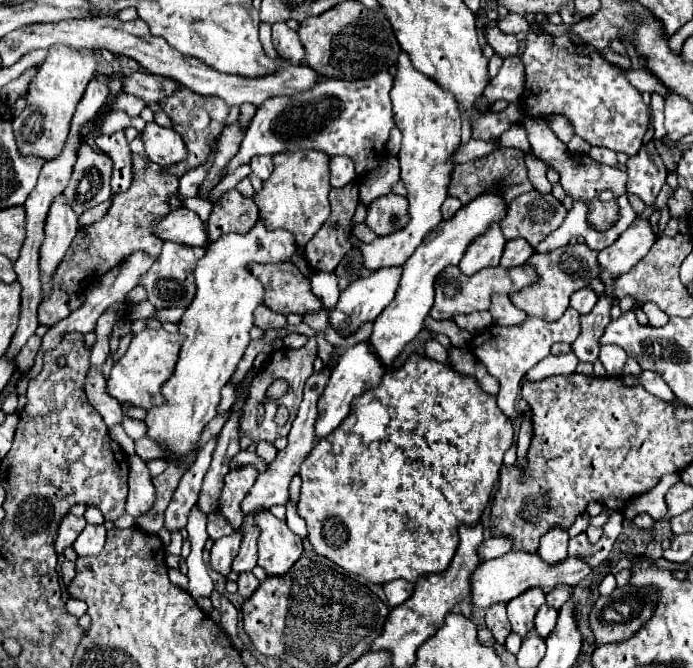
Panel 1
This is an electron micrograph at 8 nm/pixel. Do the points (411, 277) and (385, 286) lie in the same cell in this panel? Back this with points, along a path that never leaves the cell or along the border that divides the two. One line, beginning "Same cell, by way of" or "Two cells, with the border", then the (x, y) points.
Two cells, with the border (374, 322), (376, 317), (383, 313), (383, 310), (391, 304), (395, 297), (401, 277), (401, 267)

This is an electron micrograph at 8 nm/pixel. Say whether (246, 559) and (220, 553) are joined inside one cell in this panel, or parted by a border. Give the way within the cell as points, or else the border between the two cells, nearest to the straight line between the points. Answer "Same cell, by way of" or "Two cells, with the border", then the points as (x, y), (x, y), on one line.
Two cells, with the border (231, 571), (232, 561), (234, 561), (236, 555), (238, 555), (243, 541), (243, 526)

